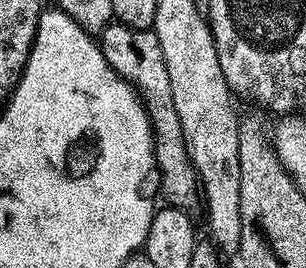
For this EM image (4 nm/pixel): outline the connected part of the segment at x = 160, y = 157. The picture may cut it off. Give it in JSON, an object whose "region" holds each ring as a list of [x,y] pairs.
{"region":[[[112,22],[100,34],[100,47],[112,70],[132,85],[145,111],[153,137],[156,176],[162,179],[162,196],[166,199],[163,201],[171,208],[192,209],[197,200],[199,203],[200,188],[195,173],[188,167],[190,149],[182,132],[180,114],[176,114],[176,102],[172,102],[172,82],[168,82],[168,66],[164,66],[160,38],[156,38],[156,34],[148,28],[128,28]]]}

